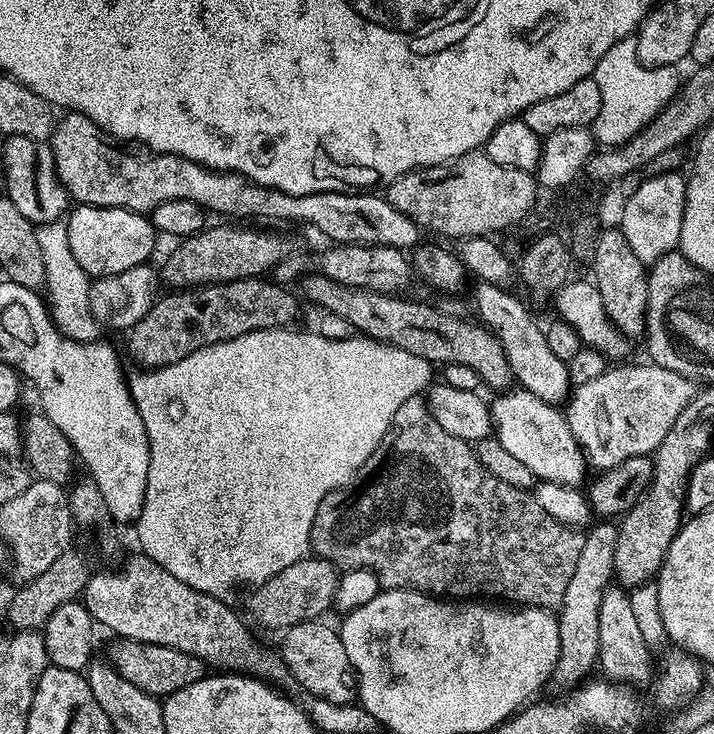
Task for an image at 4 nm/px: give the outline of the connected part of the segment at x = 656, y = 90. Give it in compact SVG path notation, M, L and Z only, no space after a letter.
M635 39L619 40L598 62L594 73L602 93L602 110L590 125L592 139L605 149L617 148L638 134L671 102L682 87L682 76L673 66L651 68L638 58Z

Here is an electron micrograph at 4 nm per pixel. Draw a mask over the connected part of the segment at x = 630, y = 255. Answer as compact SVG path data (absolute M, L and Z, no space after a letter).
M605 227L598 234L596 242L590 276L602 298L602 306L606 306L610 322L614 322L614 326L622 335L629 338L643 337L648 305L649 269L642 262L638 262L634 250L630 250L630 242L626 242L619 227Z

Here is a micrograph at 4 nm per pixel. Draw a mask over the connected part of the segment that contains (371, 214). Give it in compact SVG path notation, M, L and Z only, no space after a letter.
M65 111L57 119L50 143L56 174L76 204L125 208L148 214L162 206L162 202L189 200L198 202L198 206L209 213L221 212L224 218L266 216L270 220L309 224L317 228L328 242L336 244L385 244L391 248L412 250L421 243L422 229L406 218L406 214L394 210L383 195L368 190L345 190L295 196L277 188L263 188L237 172L217 172L190 158L155 152L145 144L133 143L132 152L127 152L121 141L105 134L81 112Z

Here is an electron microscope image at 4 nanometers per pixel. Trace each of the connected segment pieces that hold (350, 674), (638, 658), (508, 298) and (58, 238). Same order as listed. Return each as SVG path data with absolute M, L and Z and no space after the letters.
M323 619L307 620L301 624L294 625L283 633L284 641L278 645L280 657L286 662L290 674L303 688L310 694L318 698L326 698L326 702L336 702L338 704L351 704L357 699L358 685L356 682L356 671L352 668L350 658L346 655L346 646L342 646L342 638L335 627L324 624Z
M609 586L602 594L602 606L598 609L598 668L607 679L621 686L637 686L653 679L654 660L652 664L653 649L649 648L642 638L637 618L633 613L630 595L623 587Z
M483 282L475 286L477 288L473 290L472 296L476 299L479 323L485 325L488 331L500 339L500 345L504 347L504 353L510 362L513 381L523 391L534 394L534 398L542 398L542 402L563 405L574 385L566 361L551 353L550 345L544 337L544 328L532 321L527 306L514 293L507 292L507 287Z
M59 219L49 224L41 224L36 228L36 237L38 246L42 246L42 262L46 262L43 291L46 293L46 303L53 323L64 333L65 337L89 342L99 341L102 328L92 316L88 302L90 278L84 273L82 266L74 262L74 254L70 254L67 223Z

